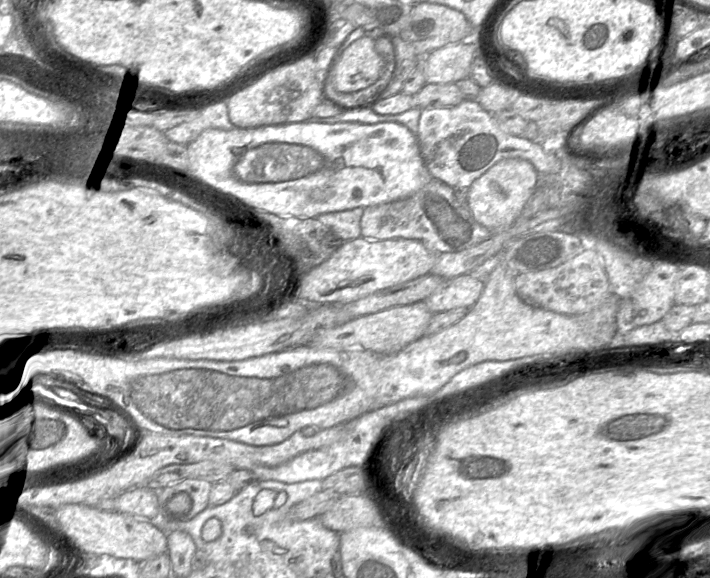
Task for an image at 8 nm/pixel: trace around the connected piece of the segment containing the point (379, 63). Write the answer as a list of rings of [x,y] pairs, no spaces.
[[[361,37],[351,43],[334,66],[332,87],[341,93],[353,93],[377,81],[383,71],[383,59],[375,50],[375,39]]]

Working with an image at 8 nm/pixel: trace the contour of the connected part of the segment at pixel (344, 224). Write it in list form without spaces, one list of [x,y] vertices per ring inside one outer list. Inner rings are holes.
[[[354,208],[341,212],[323,213],[315,217],[315,219],[329,227],[340,240],[354,240],[361,236],[360,220],[363,209]]]

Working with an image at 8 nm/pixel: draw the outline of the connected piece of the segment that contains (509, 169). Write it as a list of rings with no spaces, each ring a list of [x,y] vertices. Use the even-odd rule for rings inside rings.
[[[519,158],[503,159],[470,185],[466,205],[476,222],[495,233],[514,224],[538,186],[539,174],[530,162]]]

